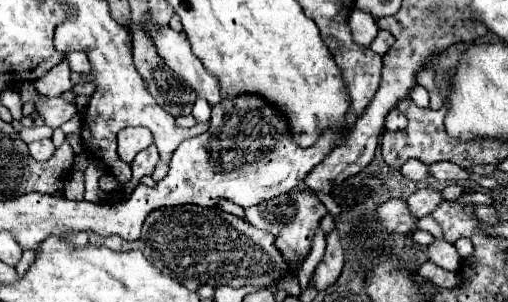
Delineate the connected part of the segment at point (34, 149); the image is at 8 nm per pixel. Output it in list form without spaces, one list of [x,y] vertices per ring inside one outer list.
[[[47,138],[47,140],[39,140],[39,142],[31,142],[31,144],[29,144],[29,152],[31,152],[31,156],[33,156],[35,160],[45,162],[45,160],[49,160],[49,158],[53,156],[55,146],[53,146],[53,142]]]

